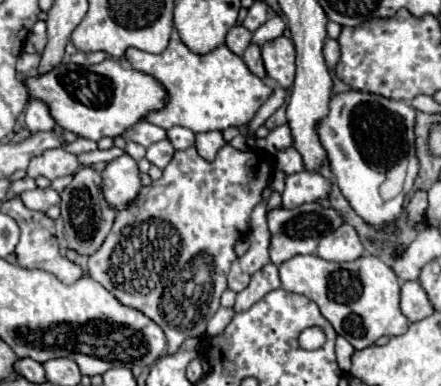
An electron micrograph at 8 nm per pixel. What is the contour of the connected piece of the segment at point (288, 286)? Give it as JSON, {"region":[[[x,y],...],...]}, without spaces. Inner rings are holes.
{"region":[[[316,254],[294,256],[278,266],[282,288],[314,300],[320,314],[356,350],[376,344],[382,336],[400,336],[408,318],[400,312],[400,282],[394,270],[376,256],[362,256],[352,262],[328,262]]]}

